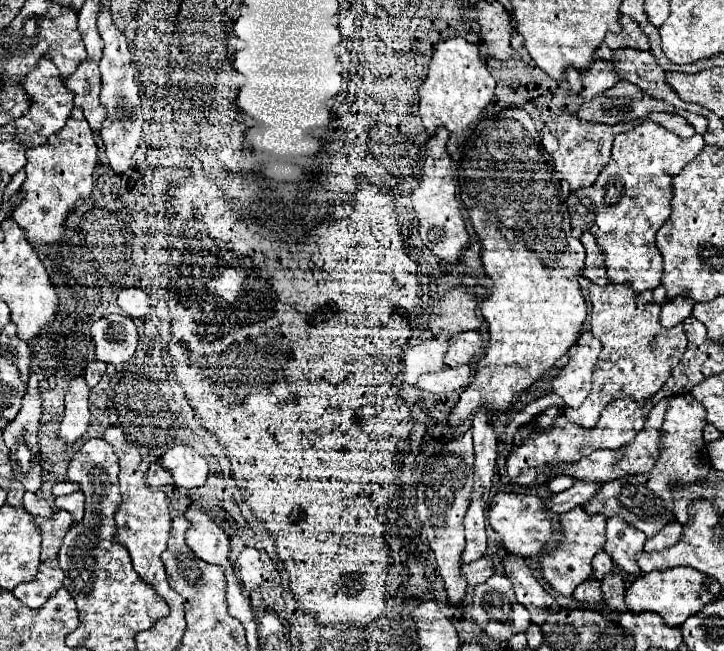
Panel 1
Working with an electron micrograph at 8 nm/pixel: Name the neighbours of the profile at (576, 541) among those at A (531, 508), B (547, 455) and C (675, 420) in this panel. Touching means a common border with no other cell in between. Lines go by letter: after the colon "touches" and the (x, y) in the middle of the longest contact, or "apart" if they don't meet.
A: touches (556, 540)
B: apart
C: touches (593, 514)

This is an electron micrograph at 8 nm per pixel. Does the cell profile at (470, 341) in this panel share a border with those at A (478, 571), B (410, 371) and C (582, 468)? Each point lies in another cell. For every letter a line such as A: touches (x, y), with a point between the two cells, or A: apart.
A: apart
B: touches (445, 354)
C: apart

